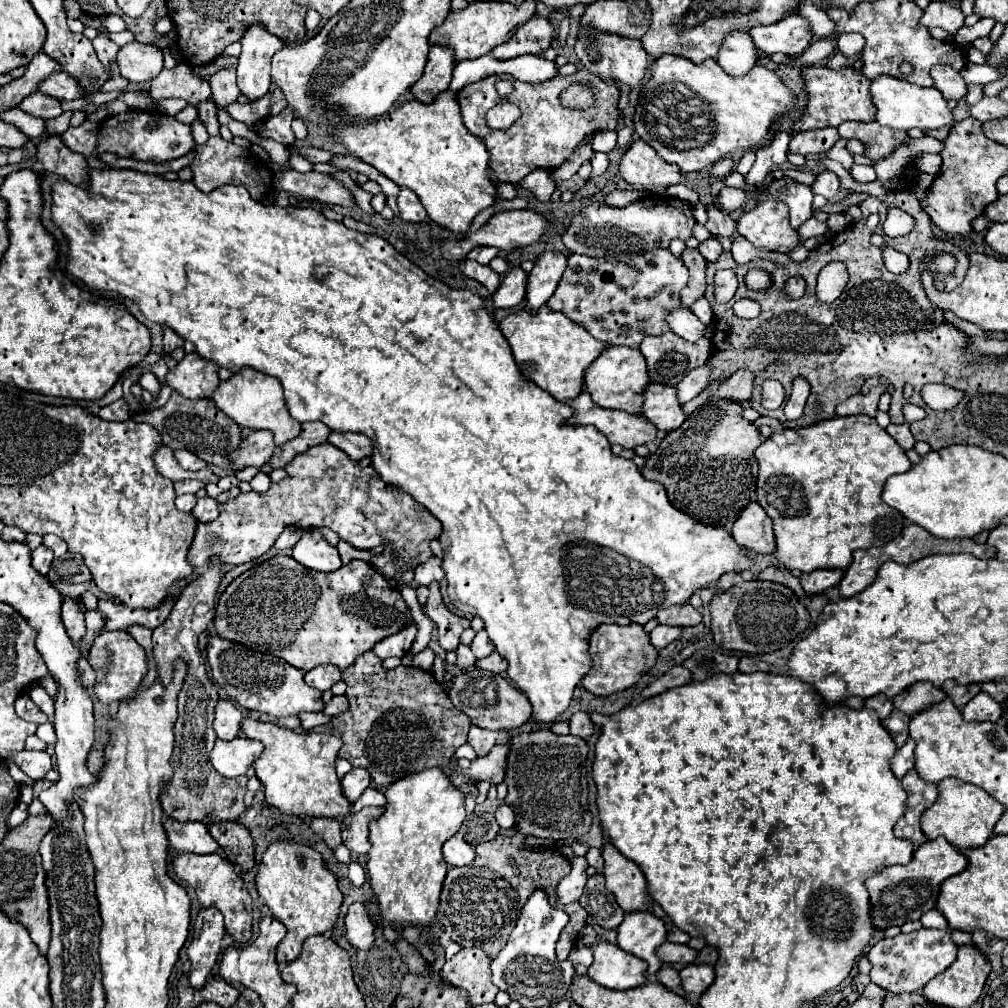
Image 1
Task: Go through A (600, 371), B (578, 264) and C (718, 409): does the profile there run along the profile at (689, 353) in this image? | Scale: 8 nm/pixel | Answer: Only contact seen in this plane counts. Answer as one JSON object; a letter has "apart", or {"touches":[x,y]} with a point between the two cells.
{"A":{"touches":[646,363]},"B":{"touches":[653,335]},"C":"apart"}

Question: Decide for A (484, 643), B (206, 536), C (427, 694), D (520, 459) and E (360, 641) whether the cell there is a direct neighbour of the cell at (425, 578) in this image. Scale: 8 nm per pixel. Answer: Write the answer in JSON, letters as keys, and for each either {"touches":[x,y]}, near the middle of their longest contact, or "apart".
{"A":"apart","B":{"touches":[423,561]},"C":"apart","D":{"touches":[443,567]},"E":"apart"}

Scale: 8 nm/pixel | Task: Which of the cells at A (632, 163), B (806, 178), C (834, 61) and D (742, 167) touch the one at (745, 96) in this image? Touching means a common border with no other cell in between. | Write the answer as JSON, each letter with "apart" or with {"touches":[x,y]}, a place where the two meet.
{"A":{"touches":[662,157]},"B":"apart","C":"apart","D":{"touches":[745,152]}}

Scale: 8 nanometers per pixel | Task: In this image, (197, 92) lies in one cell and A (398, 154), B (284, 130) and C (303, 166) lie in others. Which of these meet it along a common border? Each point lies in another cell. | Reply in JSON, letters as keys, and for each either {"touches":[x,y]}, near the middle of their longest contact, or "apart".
{"A":"apart","B":"apart","C":"apart"}

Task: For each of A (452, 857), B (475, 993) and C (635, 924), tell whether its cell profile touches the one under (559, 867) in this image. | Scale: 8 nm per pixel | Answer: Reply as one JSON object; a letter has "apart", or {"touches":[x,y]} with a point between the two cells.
{"A":{"touches":[468,863]},"B":{"touches":[479,947]},"C":"apart"}

